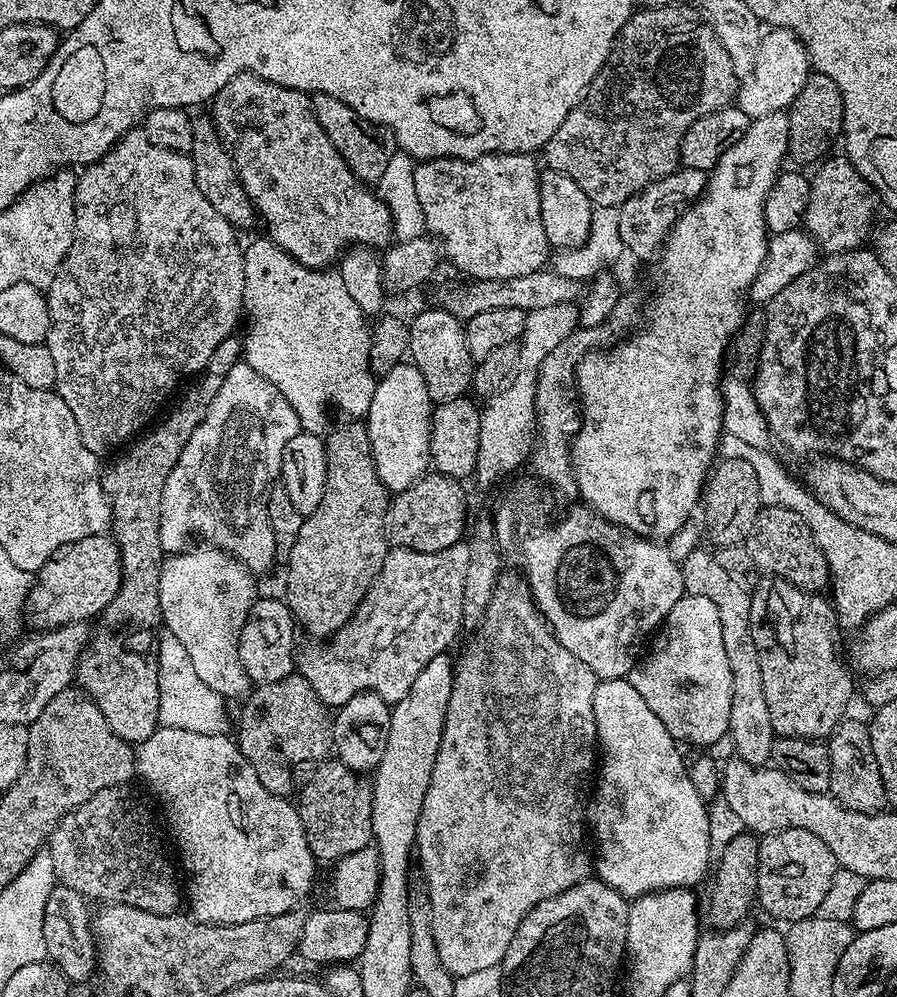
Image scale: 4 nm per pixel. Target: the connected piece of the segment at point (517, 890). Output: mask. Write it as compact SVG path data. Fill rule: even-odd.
M497 587L492 593L492 601L481 618L480 624L471 633L464 653L454 660L456 681L450 694L450 706L446 710L446 722L438 758L434 762L434 774L422 802L422 814L418 818L416 842L418 845L418 864L424 867L424 880L432 898L432 914L438 921L436 942L440 946L442 966L459 978L466 974L478 974L478 970L490 970L503 961L510 942L522 922L543 900L554 898L570 886L589 879L594 868L594 856L584 845L586 832L586 813L590 808L590 789L594 784L594 773L598 768L598 741L594 722L594 690L598 678L592 668L576 658L574 654L556 640L548 621L537 607L529 589Z

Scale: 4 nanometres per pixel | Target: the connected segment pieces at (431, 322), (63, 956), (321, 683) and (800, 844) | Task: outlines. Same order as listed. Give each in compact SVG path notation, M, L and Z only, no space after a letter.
M439 306L417 314L408 324L408 352L426 380L433 401L443 402L465 395L473 387L474 361L466 344L464 324Z
M57 883L47 899L45 917L42 921L43 937L46 940L47 959L55 964L69 981L88 980L97 975L98 953L94 932L94 920L88 916L88 904L83 892L71 883Z
M461 542L446 550L437 552L419 552L409 548L393 547L382 562L382 570L370 590L356 607L356 612L333 636L308 656L308 681L314 690L324 699L325 704L339 709L354 698L372 692L389 706L397 704L410 686L426 667L430 658L438 658L449 651L448 647L462 632L464 615L464 591L466 590L466 572L470 570L470 550L467 543Z
M787 828L781 832L769 832L759 837L758 890L756 899L776 920L793 922L817 915L822 898L834 882L837 862L830 846L822 842L810 830Z

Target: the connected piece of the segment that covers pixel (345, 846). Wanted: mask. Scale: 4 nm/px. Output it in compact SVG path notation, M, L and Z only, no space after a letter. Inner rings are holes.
M337 758L325 759L317 768L320 769L305 782L300 792L298 811L313 856L320 862L335 862L373 843L372 786L361 773L348 769Z

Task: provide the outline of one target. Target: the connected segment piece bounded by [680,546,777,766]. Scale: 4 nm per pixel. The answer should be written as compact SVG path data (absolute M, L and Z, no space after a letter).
M699 546L680 564L687 591L694 596L705 596L718 606L718 618L722 621L722 642L726 646L726 658L730 658L732 675L732 701L728 736L736 743L735 755L748 764L764 766L772 759L772 743L776 732L770 722L770 710L766 707L766 694L762 694L762 662L758 662L758 650L750 632L750 608L752 597L749 589L718 566L715 555Z

